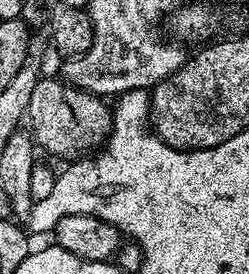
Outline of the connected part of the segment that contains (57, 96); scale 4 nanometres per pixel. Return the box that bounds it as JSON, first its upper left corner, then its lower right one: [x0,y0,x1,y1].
[26,78,112,161]

